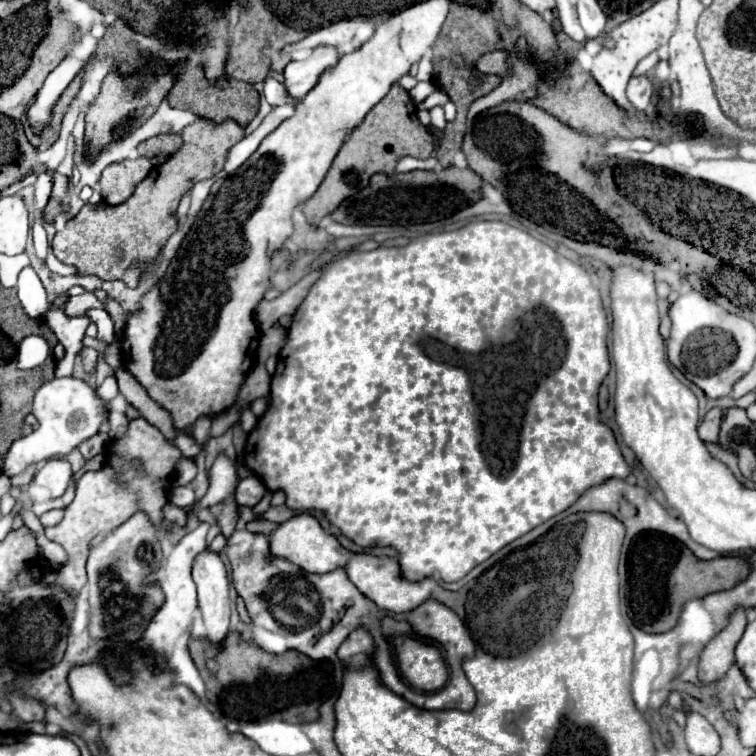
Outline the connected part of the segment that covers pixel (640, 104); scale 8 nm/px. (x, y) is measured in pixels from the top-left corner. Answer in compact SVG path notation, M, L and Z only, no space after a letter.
M636 76L628 82L628 100L636 110L646 110L652 98L652 84L644 76Z

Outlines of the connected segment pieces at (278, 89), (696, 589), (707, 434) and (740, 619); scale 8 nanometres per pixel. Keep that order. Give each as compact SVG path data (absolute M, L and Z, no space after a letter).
M270 76L264 80L262 96L266 98L266 102L268 102L270 106L282 106L282 104L290 104L290 102L292 102L292 100L286 96L286 92L284 92L284 84L280 84L278 80L274 80L274 78L270 78Z
M646 532L634 538L628 558L630 584L630 618L644 632L668 632L676 626L682 606L692 598L704 598L712 592L734 588L750 574L750 562L742 556L718 556L714 560L698 560L690 550L660 532Z
M712 408L704 422L698 426L698 434L704 442L718 442L718 424L720 424L720 416L718 416L718 408Z
M738 608L732 614L730 624L706 644L700 656L698 678L702 684L714 684L726 676L730 666L734 664L734 650L744 634L744 628L746 628L746 616L744 610Z

